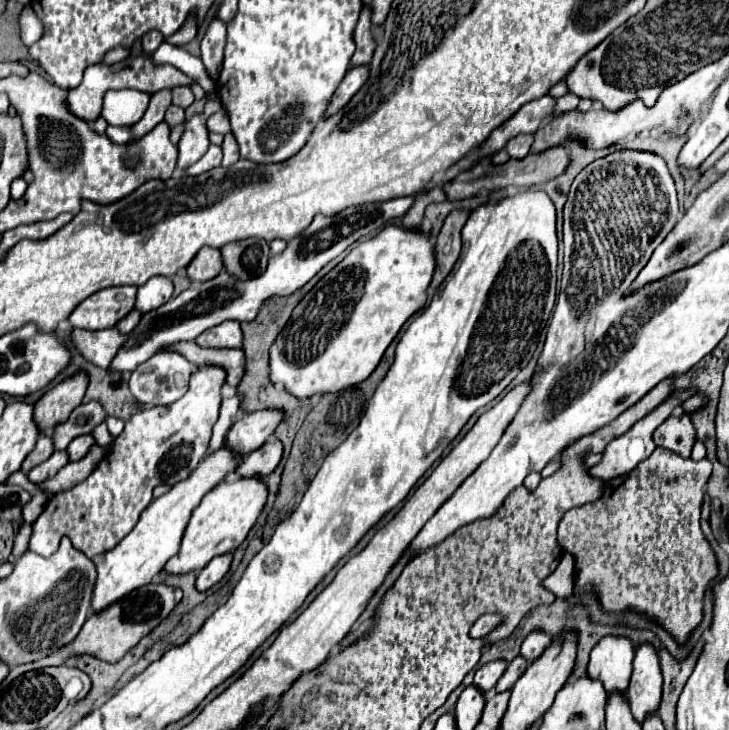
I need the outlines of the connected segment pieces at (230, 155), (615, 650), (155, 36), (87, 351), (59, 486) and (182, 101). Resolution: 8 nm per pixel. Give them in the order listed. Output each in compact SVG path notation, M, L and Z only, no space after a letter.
M226 134L224 136L224 144L222 144L222 150L224 150L224 160L222 160L222 166L228 168L232 164L238 162L240 154L238 154L238 144L234 142L234 136L232 134Z
M602 638L592 654L588 664L588 676L592 680L600 680L606 694L626 694L630 672L634 660L634 646L628 638Z
M150 30L150 32L146 32L144 36L142 36L142 48L144 48L144 52L154 52L160 44L162 44L162 40L164 40L164 36L158 32L158 30Z
M110 328L110 330L74 330L72 332L72 340L78 348L78 352L94 362L100 368L108 368L114 354L118 354L120 348L124 348L128 336L122 334L118 328Z
M96 446L90 454L86 454L86 458L78 460L78 462L70 462L66 464L54 478L46 480L46 482L40 482L38 486L42 490L46 490L48 494L58 494L58 492L64 492L64 490L70 490L72 486L80 484L82 480L86 480L90 476L90 472L98 466L98 462L106 456L106 450Z
M176 87L172 89L172 98L174 97L178 100L176 105L183 109L189 107L195 100L194 94L189 87Z

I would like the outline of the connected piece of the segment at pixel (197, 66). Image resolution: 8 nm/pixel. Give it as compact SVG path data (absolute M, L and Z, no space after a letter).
M162 44L154 54L152 54L152 60L156 64L170 64L174 68L178 68L180 72L184 72L186 76L194 78L204 90L206 94L214 90L214 82L208 78L206 70L204 70L204 64L200 58L188 54L184 48L180 46L172 46L172 44Z

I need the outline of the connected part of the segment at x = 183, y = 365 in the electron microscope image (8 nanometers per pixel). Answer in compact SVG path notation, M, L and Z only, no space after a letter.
M160 350L132 372L130 392L146 406L170 406L186 394L192 372L186 358Z

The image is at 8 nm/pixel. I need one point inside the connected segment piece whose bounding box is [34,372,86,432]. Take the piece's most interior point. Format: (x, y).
(54, 407)

